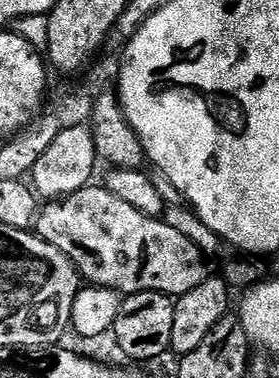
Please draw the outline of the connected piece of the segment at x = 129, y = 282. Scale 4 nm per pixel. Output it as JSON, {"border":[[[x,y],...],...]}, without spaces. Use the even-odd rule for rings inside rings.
{"border":[[[84,184],[76,193],[44,204],[38,210],[33,229],[42,241],[48,241],[50,245],[57,247],[57,251],[61,251],[69,258],[87,285],[112,289],[121,295],[154,291],[178,299],[193,291],[193,287],[200,285],[209,273],[203,252],[189,239],[185,239],[185,235],[173,231],[167,220],[141,215],[141,211],[136,211],[133,207],[129,207],[129,203],[117,199],[102,184]]]}

